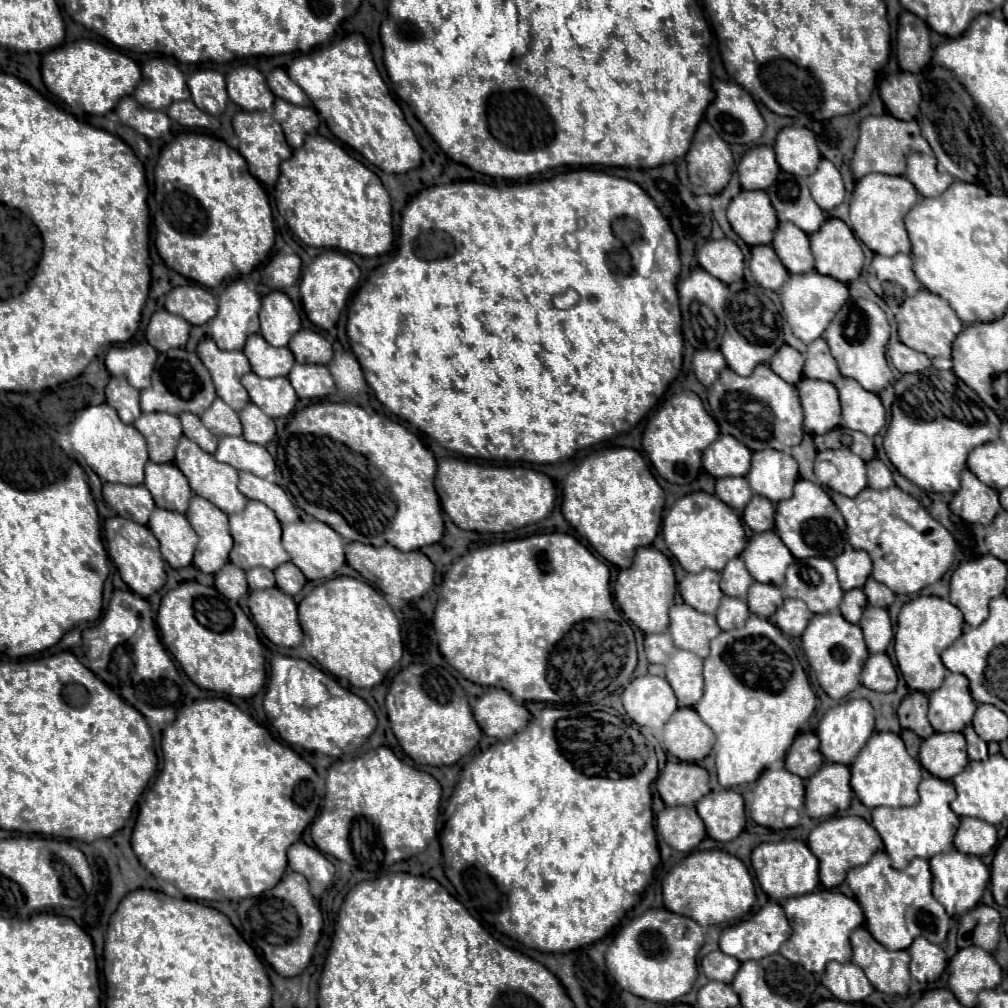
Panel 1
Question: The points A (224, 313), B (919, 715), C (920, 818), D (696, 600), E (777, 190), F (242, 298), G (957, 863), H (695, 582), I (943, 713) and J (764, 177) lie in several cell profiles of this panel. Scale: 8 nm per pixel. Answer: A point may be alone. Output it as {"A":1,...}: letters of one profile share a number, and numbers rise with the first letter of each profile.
{"A":1,"B":2,"C":3,"D":4,"E":5,"F":1,"G":6,"H":4,"I":7,"J":8}

